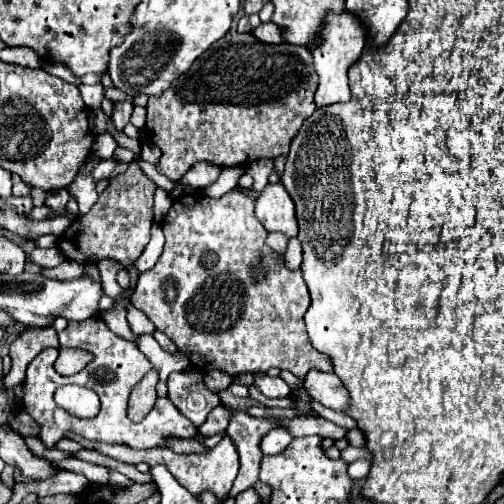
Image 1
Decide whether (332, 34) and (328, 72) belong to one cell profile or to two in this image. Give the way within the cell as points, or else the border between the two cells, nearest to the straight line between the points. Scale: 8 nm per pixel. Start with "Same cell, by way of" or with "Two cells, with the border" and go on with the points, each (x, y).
Same cell, by way of (335, 53)

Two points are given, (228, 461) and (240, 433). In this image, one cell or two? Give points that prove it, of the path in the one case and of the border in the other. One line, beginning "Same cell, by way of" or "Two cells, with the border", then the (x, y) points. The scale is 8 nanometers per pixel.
Two cells, with the border (227, 435), (231, 437), (240, 460), (240, 470), (233, 484), (230, 496)

